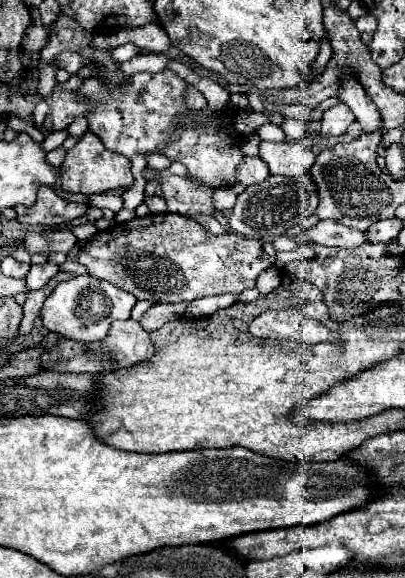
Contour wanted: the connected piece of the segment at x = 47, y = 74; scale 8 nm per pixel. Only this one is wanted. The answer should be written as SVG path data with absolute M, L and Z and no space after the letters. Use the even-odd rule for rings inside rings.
M52 62L50 66L38 66L38 68L40 68L40 74L42 74L42 78L40 78L40 82L38 82L38 90L40 90L40 94L50 94L52 88L54 88L54 84L56 84L56 80L54 80L54 70L56 70L58 66Z

